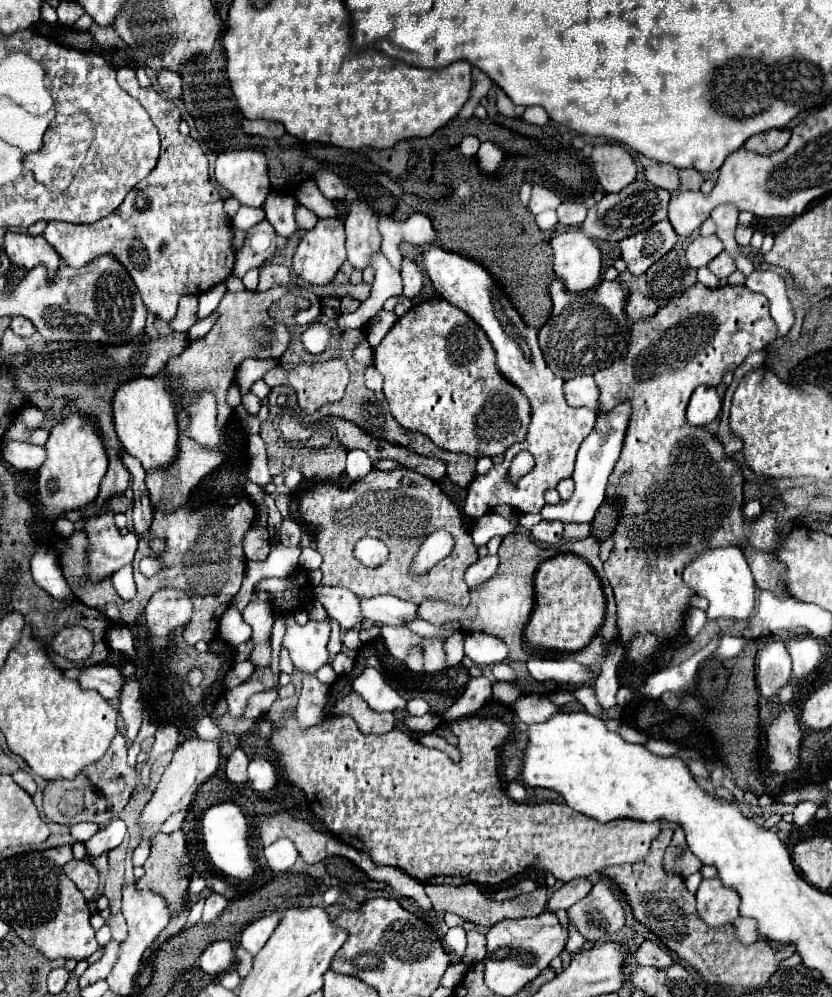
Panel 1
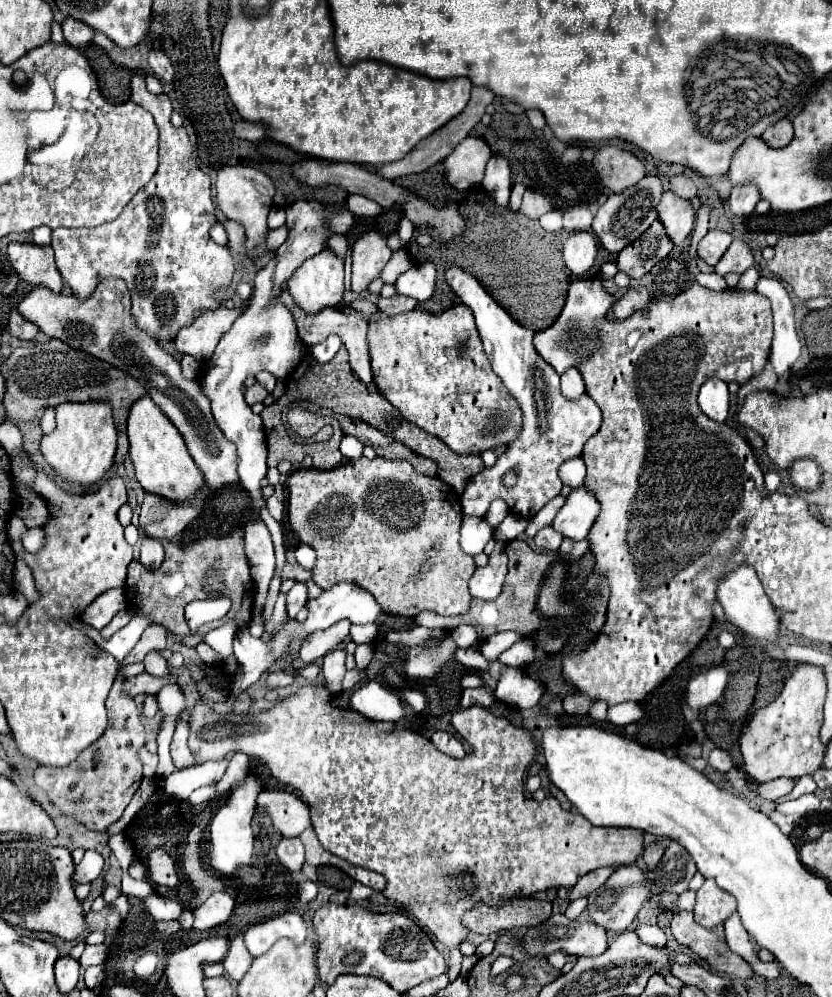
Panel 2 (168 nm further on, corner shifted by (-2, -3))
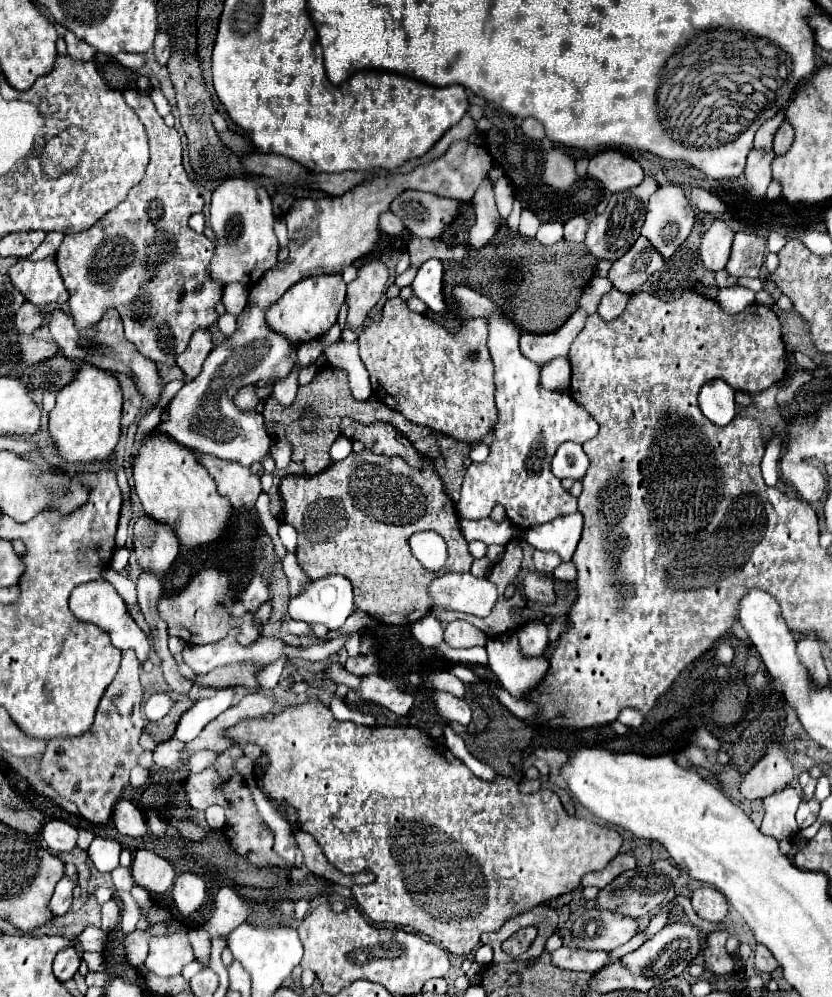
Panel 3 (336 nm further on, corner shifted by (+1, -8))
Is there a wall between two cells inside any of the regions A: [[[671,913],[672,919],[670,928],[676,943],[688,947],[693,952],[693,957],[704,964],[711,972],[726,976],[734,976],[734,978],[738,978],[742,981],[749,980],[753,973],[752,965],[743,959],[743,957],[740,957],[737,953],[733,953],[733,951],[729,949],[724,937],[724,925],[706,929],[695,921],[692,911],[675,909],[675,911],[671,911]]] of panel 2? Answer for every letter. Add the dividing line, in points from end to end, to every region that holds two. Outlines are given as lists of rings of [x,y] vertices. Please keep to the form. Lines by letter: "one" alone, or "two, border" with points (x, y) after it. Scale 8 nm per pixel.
A: one

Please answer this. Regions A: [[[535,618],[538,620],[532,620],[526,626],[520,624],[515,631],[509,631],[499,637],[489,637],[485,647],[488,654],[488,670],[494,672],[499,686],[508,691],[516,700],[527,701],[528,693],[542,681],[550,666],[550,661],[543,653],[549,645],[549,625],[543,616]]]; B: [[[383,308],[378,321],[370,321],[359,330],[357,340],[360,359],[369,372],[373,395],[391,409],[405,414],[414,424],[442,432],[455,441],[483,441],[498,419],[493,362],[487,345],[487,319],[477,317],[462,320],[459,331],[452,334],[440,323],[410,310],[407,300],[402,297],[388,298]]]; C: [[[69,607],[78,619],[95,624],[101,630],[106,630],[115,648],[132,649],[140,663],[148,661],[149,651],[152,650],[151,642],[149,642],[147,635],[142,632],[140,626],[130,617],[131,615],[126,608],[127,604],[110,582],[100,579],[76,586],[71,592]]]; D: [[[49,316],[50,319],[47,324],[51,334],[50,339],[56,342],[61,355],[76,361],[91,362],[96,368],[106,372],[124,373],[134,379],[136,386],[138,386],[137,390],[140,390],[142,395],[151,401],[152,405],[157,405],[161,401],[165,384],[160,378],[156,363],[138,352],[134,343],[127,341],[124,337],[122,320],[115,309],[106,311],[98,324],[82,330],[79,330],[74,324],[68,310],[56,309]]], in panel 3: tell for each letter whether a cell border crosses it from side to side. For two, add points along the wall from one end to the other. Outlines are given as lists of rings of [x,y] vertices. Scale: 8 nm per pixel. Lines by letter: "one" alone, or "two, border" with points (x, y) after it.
A: two, border (516, 630), (520, 649), (523, 653), (527, 656), (536, 656), (542, 653)
B: one
C: one
D: one

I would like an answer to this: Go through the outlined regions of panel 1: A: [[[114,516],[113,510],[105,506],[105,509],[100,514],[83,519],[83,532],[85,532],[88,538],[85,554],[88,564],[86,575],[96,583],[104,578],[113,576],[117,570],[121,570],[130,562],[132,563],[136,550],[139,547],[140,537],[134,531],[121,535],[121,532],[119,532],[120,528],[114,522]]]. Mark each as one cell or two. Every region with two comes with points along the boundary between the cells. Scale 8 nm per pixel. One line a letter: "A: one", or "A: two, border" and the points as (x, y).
A: one

